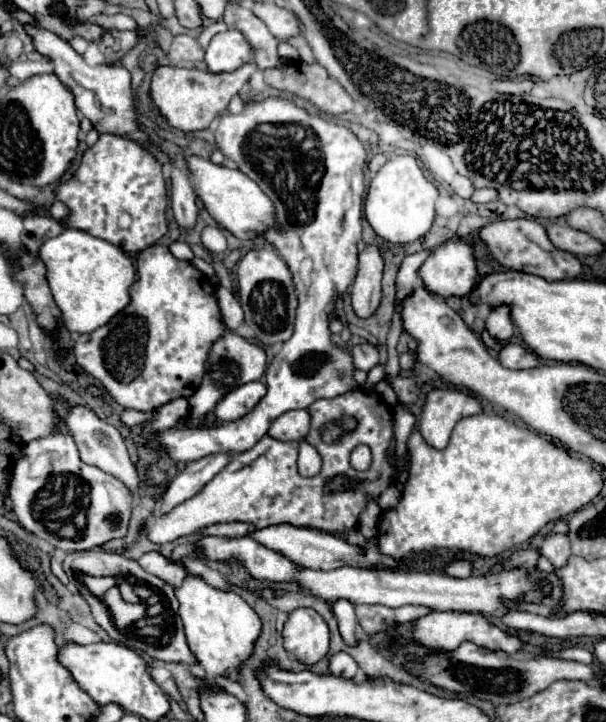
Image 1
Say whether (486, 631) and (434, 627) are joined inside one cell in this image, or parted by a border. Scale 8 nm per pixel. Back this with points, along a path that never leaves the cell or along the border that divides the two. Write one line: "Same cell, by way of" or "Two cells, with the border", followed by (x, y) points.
Same cell, by way of (460, 627)

